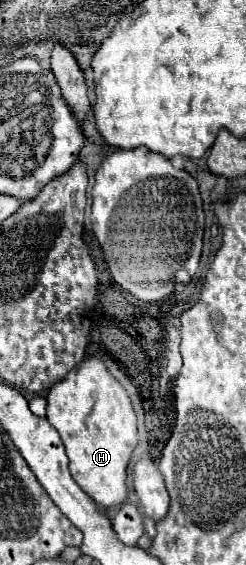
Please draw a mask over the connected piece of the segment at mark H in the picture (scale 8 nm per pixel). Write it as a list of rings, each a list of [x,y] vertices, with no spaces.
[[[97,357],[83,359],[47,395],[47,419],[59,431],[77,485],[103,509],[127,501],[127,465],[137,447],[137,417],[129,395]]]

